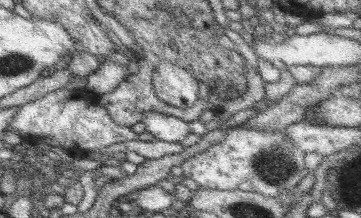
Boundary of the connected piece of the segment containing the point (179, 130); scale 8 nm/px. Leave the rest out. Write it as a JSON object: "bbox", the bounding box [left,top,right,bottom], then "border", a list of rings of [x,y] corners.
{"bbox":[141,112,192,143],"border":[[[146,112],[141,119],[145,125],[145,131],[153,135],[157,140],[181,143],[186,135],[192,133],[188,122],[182,121],[172,115],[156,112]]]}

